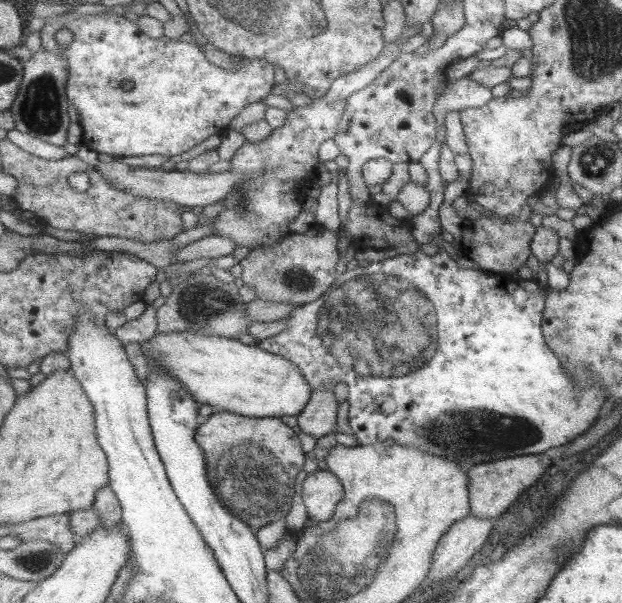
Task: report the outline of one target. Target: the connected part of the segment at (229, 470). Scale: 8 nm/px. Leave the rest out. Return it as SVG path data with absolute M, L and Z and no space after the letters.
M224 410L214 413L200 426L197 441L208 456L210 481L213 482L214 489L218 490L218 497L254 528L257 534L265 526L284 520L292 512L296 478L304 470L308 458L297 427L288 426L281 417L258 418Z

